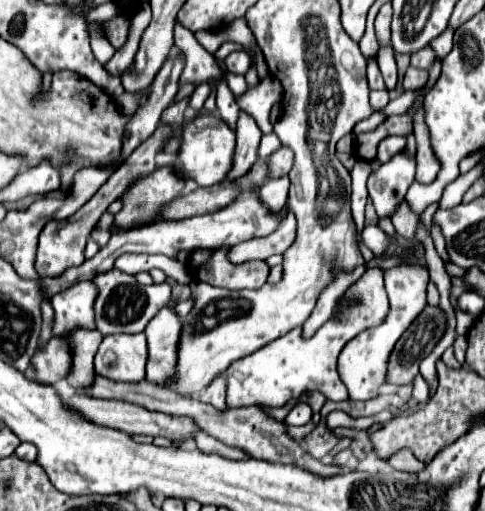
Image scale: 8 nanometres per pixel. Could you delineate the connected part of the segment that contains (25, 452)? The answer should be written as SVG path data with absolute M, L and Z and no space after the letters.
M20 443L20 447L16 449L16 455L24 461L36 461L38 457L38 449L32 443Z

